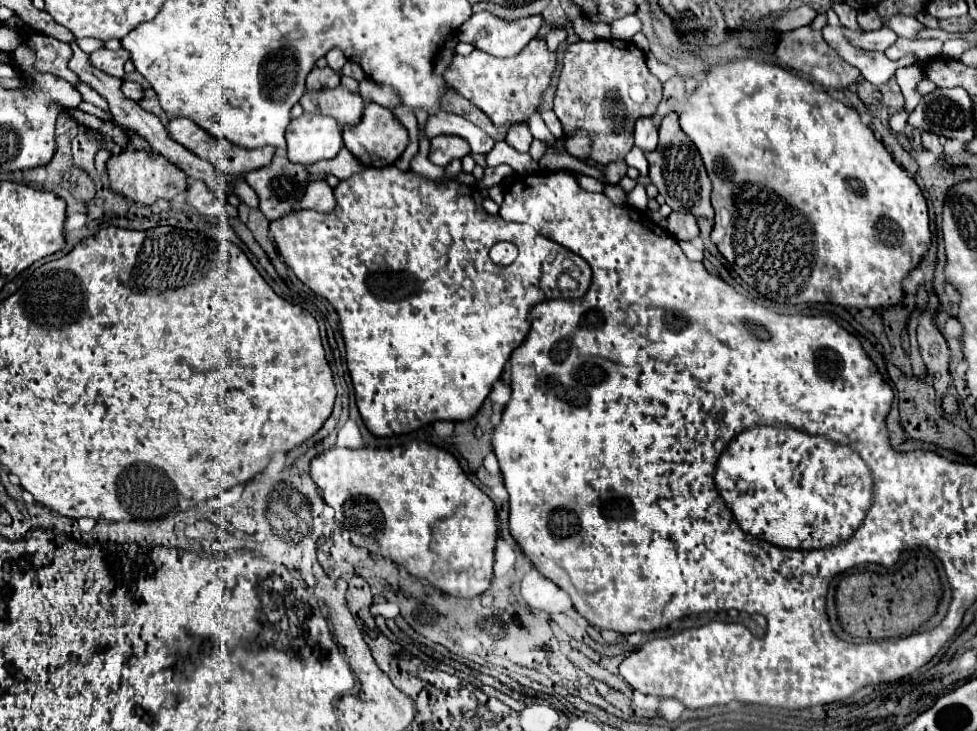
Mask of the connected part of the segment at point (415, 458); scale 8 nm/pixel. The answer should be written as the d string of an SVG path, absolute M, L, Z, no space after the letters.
M411 442L407 448L359 448L359 450L347 450L347 448L331 448L327 450L323 456L313 458L311 462L311 478L313 482L319 486L323 500L335 510L335 520L341 524L341 528L345 528L351 534L351 542L359 548L369 550L371 554L381 554L389 560L393 560L395 564L403 566L411 576L419 578L419 580L427 580L431 586L439 588L445 594L457 596L457 598L475 598L479 594L483 594L489 586L491 586L491 578L493 578L493 554L495 554L495 546L497 546L497 538L499 538L499 526L497 526L497 508L495 502L481 490L477 488L463 472L463 468L459 466L459 460L437 448L437 446L429 446L423 442Z

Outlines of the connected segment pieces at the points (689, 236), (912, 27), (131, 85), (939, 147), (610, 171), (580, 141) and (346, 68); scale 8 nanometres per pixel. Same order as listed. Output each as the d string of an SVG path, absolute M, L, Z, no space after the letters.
M671 212L671 214L669 214L667 232L669 232L675 240L695 240L695 238L699 236L699 226L697 226L695 216Z
M895 16L895 18L889 18L883 26L887 26L889 30L893 30L897 36L901 38L913 38L917 30L923 28L923 24L919 24L915 18L907 18L907 16Z
M123 82L123 94L129 98L129 100L135 100L139 102L143 98L143 88L135 82Z
M923 132L923 148L933 152L937 158L943 154L943 144L945 144L943 136L935 136L935 134L929 134L929 132Z
M619 160L619 162L613 162L613 164L609 164L607 166L607 170L605 170L605 178L611 182L611 184L617 184L625 174L627 174L627 164L625 164L625 160Z
M575 130L575 134L563 134L565 150L575 158L587 158L591 154L591 138L585 130Z
M347 61L343 66L341 74L352 77L358 82L362 81L366 77L362 68L357 63L351 61Z

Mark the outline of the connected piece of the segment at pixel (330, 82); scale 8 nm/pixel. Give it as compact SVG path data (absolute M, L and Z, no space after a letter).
M313 68L307 76L307 90L323 90L323 88L337 88L341 84L339 72L331 68Z

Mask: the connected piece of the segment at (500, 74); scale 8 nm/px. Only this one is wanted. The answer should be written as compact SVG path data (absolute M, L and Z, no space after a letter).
M535 38L519 56L513 58L495 58L483 50L473 50L469 56L455 54L443 72L443 80L447 82L447 88L463 94L463 98L483 110L495 126L509 128L513 124L527 124L537 112L543 102L541 96L551 84L555 66L557 50L549 50L545 40Z

